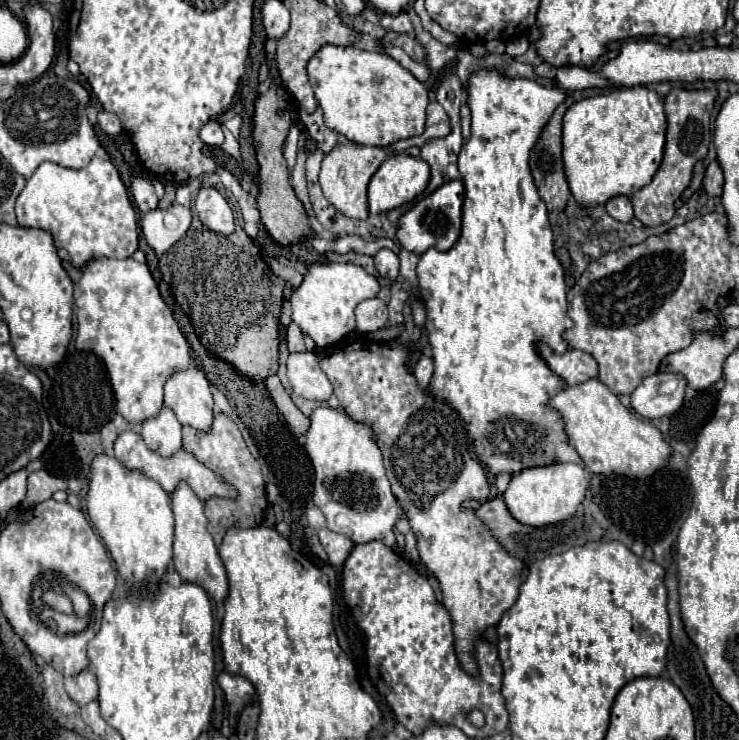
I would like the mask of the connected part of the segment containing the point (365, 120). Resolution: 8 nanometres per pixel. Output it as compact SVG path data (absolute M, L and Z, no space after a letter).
M324 45L316 53L316 57L308 63L308 79L316 93L318 105L324 111L326 125L346 135L346 139L354 143L388 147L396 141L422 135L426 129L426 107L428 107L426 87L392 57L362 51L358 47Z

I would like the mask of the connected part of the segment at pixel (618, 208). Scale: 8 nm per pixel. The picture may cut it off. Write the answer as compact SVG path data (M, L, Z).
M618 195L618 197L612 197L610 201L606 201L604 209L606 209L608 215L612 215L612 217L618 219L618 221L630 221L630 219L634 217L634 213L632 213L632 203L630 203L630 199L624 197L624 195Z

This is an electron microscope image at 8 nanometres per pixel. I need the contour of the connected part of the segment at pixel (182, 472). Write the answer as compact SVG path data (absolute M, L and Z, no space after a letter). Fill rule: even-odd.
M124 431L124 433L118 435L118 439L116 439L116 443L114 443L114 451L116 451L116 457L118 457L126 467L130 467L130 469L142 469L148 477L152 477L154 481L158 481L158 483L162 485L162 489L168 491L168 493L172 493L172 491L176 489L178 481L184 479L184 481L196 491L196 495L198 495L202 501L208 499L208 497L212 497L212 495L218 495L218 497L234 497L234 495L236 495L230 485L220 483L218 477L216 477L206 465L202 465L192 453L188 453L186 449L176 451L172 457L162 457L160 453L148 449L148 445L144 445L144 439L142 439L138 433L134 433L134 431Z

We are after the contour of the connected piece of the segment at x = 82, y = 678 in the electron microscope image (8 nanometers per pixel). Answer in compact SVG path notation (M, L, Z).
M84 669L84 671L80 671L74 677L66 677L64 679L64 687L66 687L66 693L70 695L70 699L76 701L80 707L98 697L96 675L90 669Z

